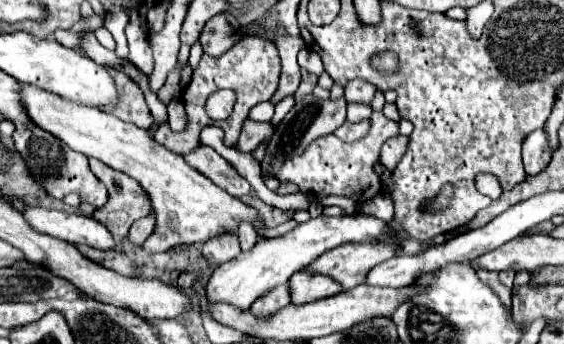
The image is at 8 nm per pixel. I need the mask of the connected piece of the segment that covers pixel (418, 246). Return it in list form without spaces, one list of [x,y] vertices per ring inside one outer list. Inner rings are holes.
[[[361,213],[341,215],[341,217],[319,215],[315,219],[309,219],[307,223],[301,223],[299,227],[295,227],[293,231],[281,237],[257,241],[253,251],[241,253],[229,263],[217,267],[207,283],[209,303],[227,303],[227,305],[235,305],[237,309],[245,311],[251,307],[255,299],[259,299],[259,295],[265,295],[267,291],[271,291],[271,287],[287,283],[295,271],[301,271],[305,265],[309,265],[315,257],[323,255],[325,251],[331,251],[333,247],[339,247],[343,243],[359,243],[363,239],[389,239],[391,235],[399,243],[397,253],[403,253],[403,255],[421,255],[429,247],[437,245],[437,243],[417,241],[405,233],[393,231],[387,221],[371,217],[371,215],[361,215]]]

